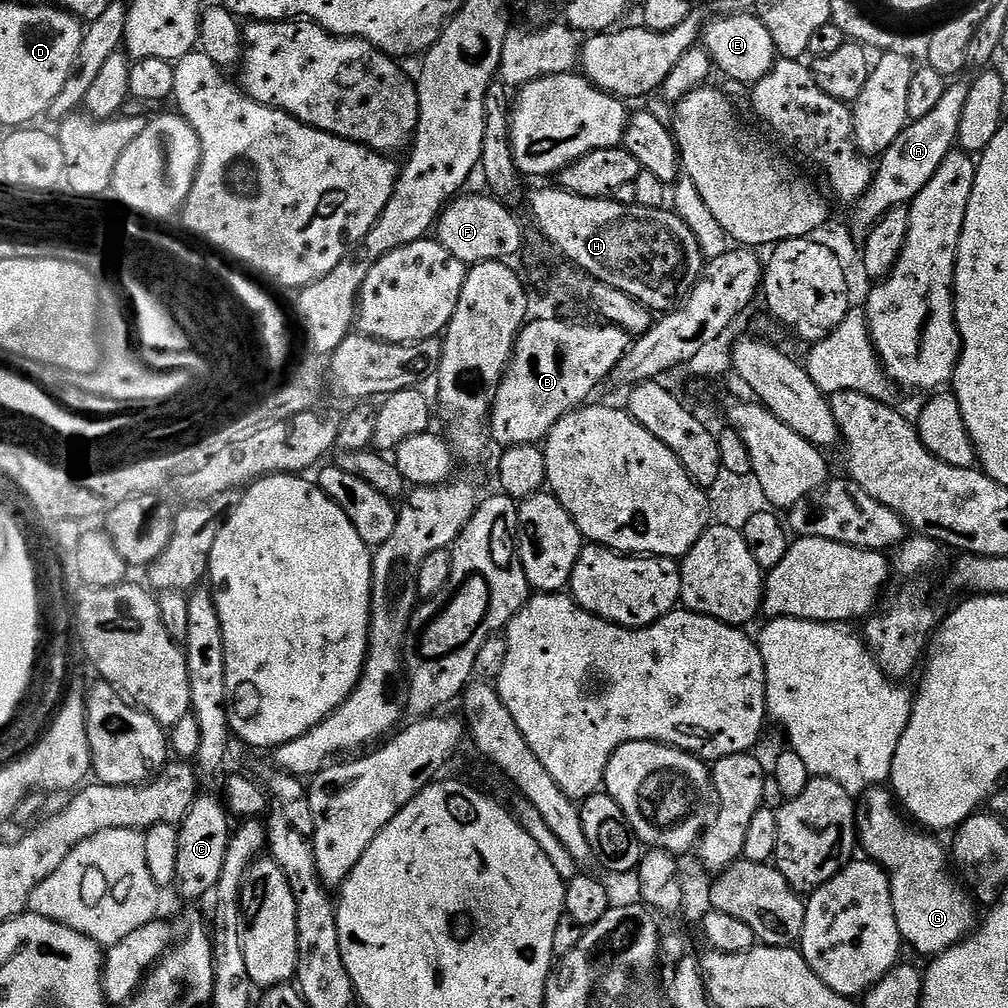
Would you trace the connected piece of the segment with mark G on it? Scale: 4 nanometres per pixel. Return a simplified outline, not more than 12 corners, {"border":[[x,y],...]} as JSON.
{"border":[[887,787],[856,800],[863,855],[892,881],[907,947],[935,958],[974,931],[945,845]]}

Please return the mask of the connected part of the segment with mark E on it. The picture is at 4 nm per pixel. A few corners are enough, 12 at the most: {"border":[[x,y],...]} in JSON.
{"border":[[759,16],[709,19],[702,47],[727,79],[751,86],[778,57]]}

